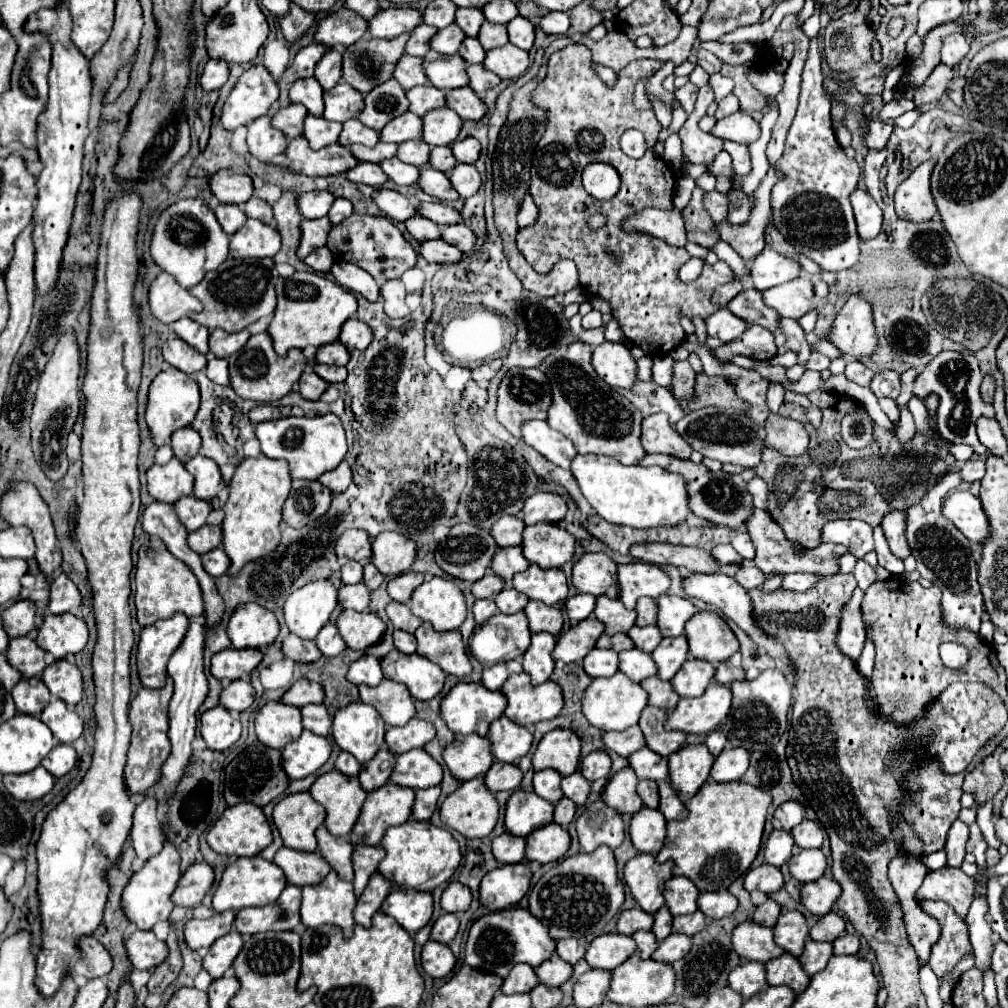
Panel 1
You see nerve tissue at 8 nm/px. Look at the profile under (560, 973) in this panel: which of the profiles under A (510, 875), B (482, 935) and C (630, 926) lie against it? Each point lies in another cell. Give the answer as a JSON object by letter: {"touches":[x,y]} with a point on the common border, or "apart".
{"A":"apart","B":{"touches":[545,960]},"C":"apart"}

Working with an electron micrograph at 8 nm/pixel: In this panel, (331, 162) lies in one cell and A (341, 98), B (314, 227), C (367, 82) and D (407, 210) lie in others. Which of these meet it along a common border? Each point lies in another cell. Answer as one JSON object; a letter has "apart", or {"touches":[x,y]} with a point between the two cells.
{"A":"apart","B":"apart","C":"apart","D":"apart"}

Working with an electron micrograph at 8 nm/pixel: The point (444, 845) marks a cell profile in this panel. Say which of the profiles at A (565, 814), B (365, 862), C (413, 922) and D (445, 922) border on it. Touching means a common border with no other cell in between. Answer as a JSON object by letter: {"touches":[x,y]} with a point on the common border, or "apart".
{"A":"apart","B":{"touches":[383,856]},"C":{"touches":[412,888]},"D":"apart"}

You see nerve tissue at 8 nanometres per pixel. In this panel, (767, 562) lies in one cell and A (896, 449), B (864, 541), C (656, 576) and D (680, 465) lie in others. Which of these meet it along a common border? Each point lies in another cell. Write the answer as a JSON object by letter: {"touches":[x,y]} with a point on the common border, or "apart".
{"A":{"touches":[786,534]},"B":{"touches":[837,543]},"C":"apart","D":{"touches":[750,519]}}

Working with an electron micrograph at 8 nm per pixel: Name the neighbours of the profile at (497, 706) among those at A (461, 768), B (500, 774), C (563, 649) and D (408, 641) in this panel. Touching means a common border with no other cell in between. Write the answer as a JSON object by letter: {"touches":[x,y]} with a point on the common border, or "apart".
{"A":{"touches":[471,734]},"B":"apart","C":"apart","D":"apart"}

